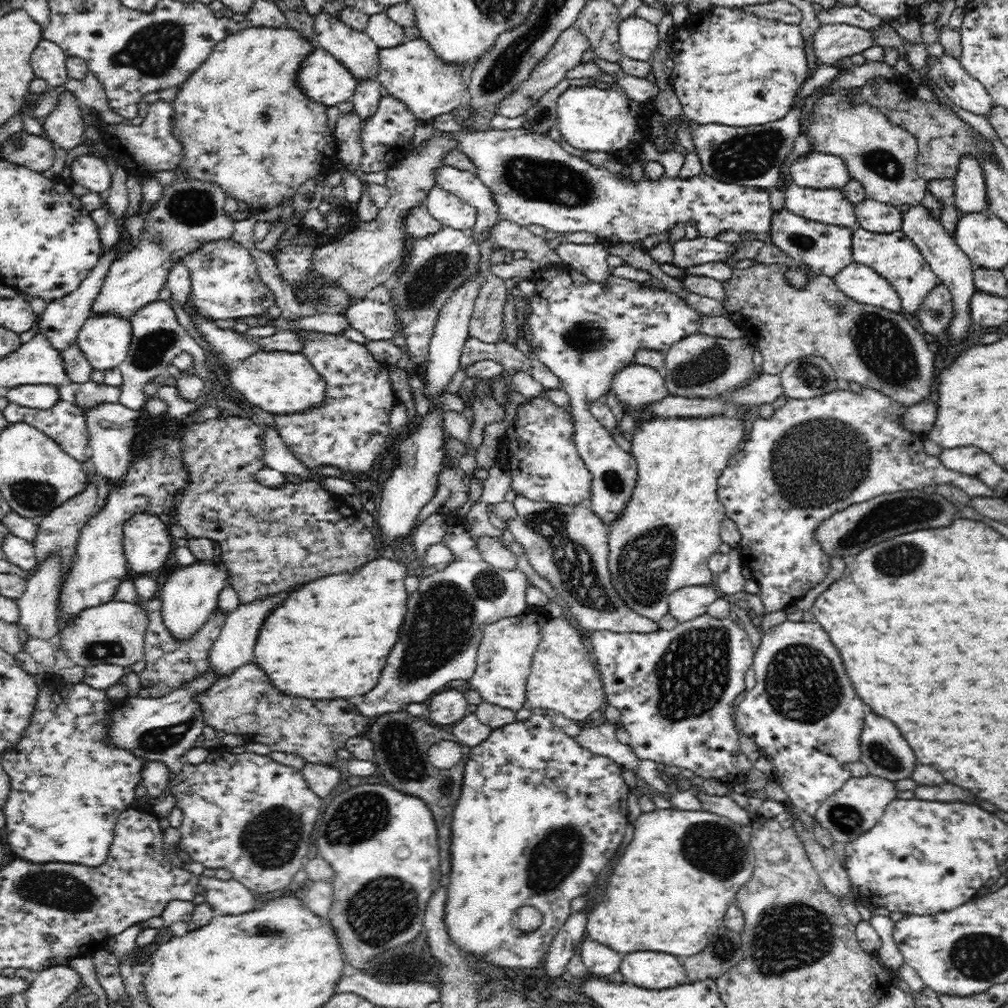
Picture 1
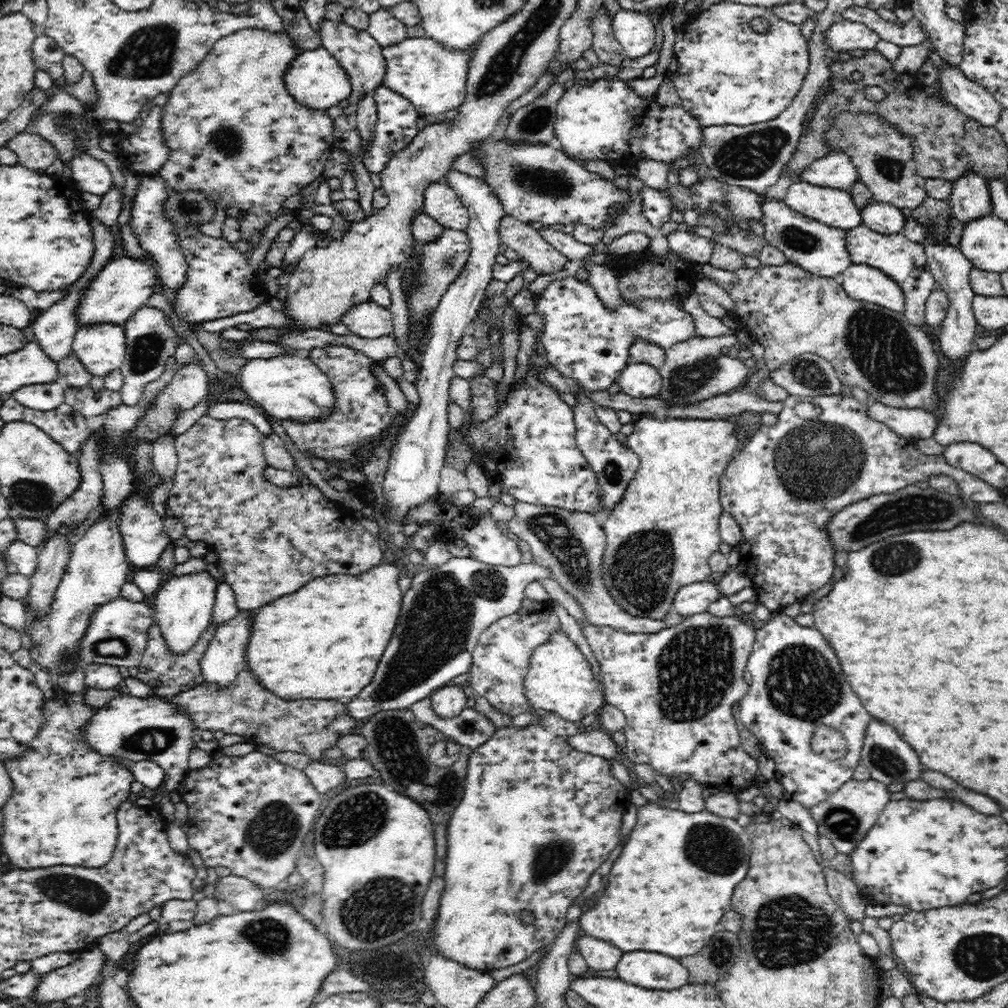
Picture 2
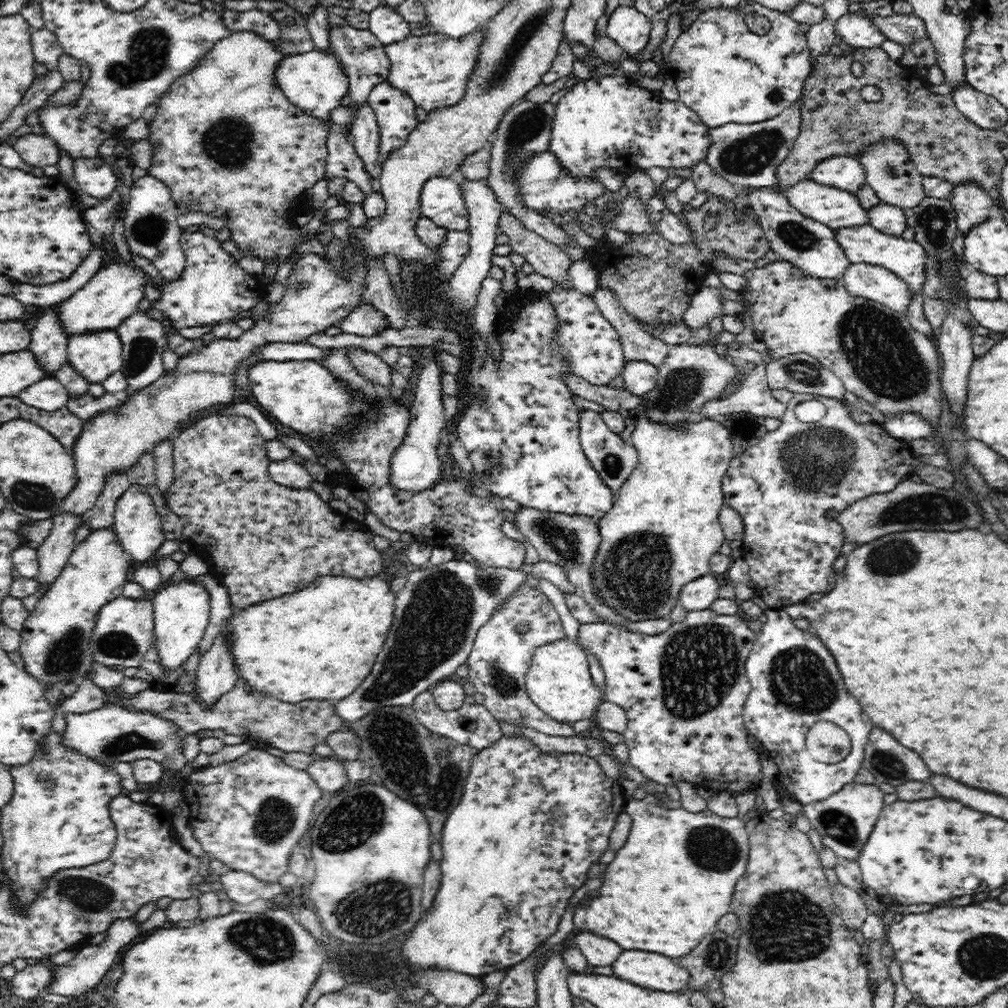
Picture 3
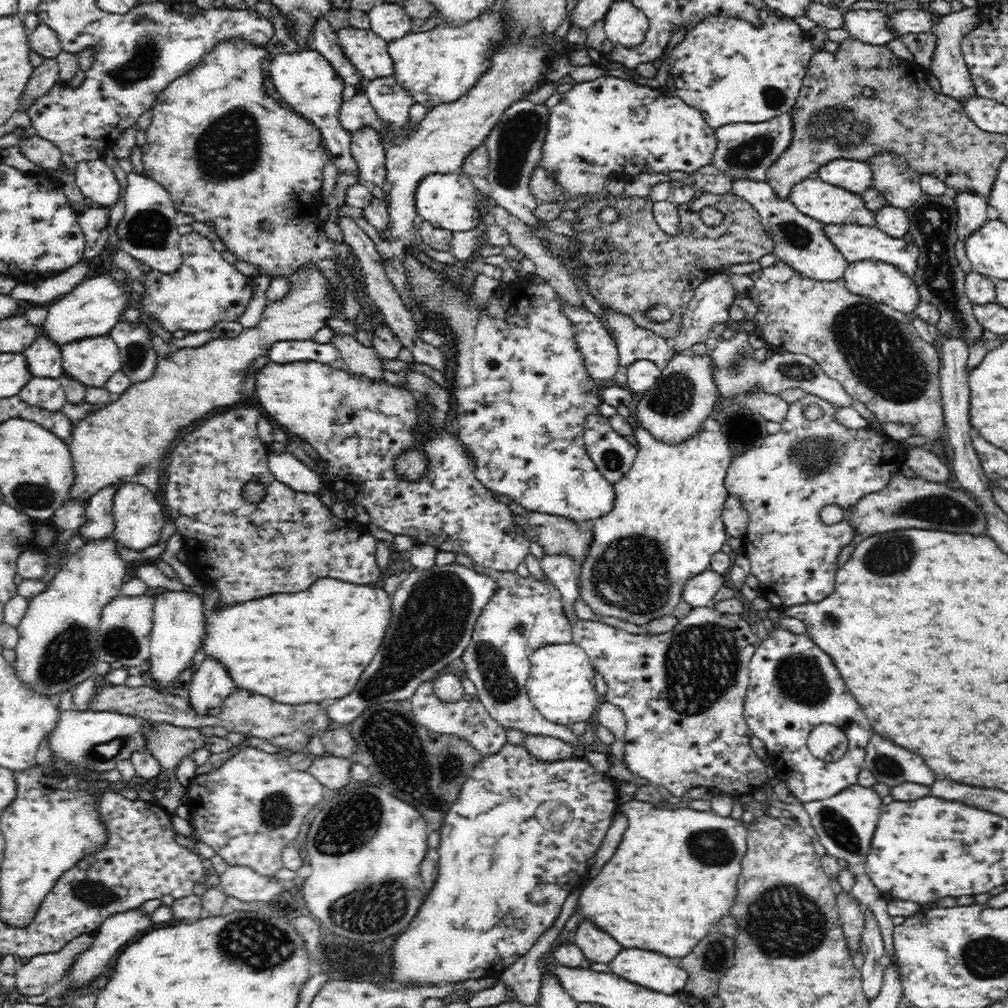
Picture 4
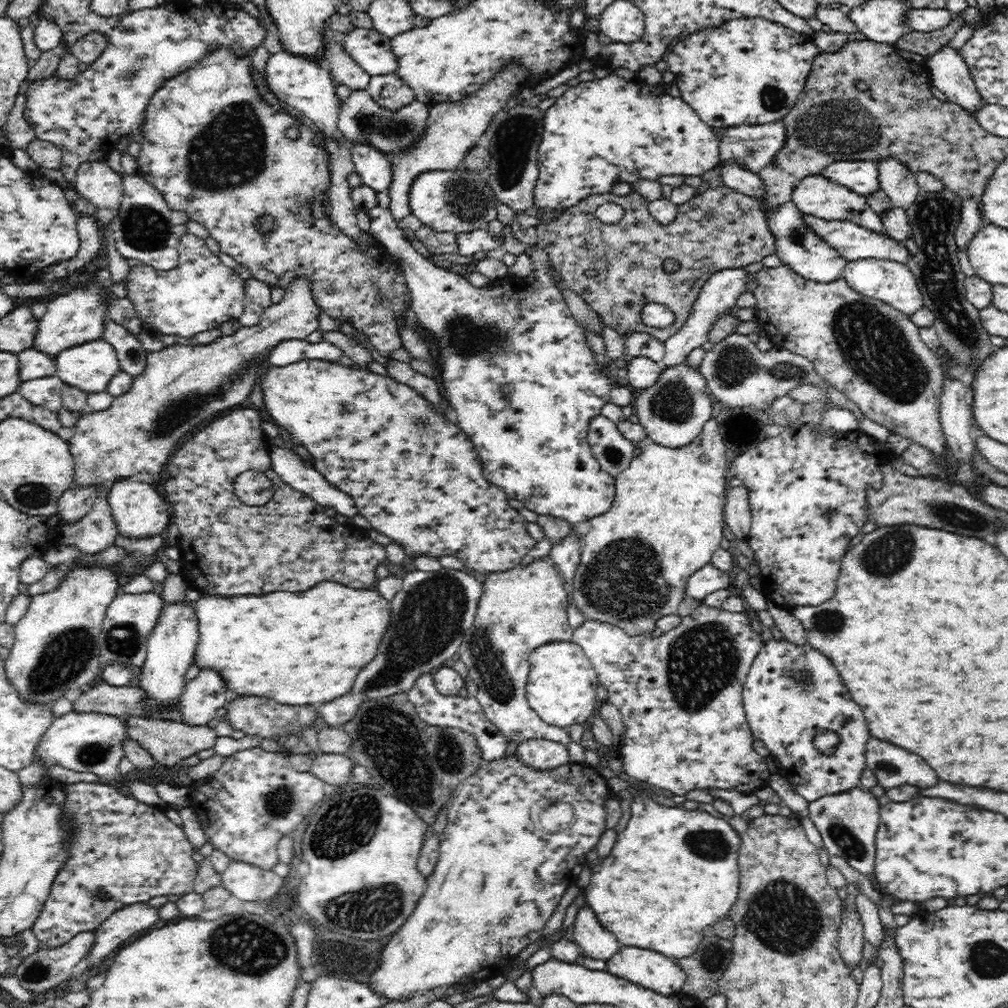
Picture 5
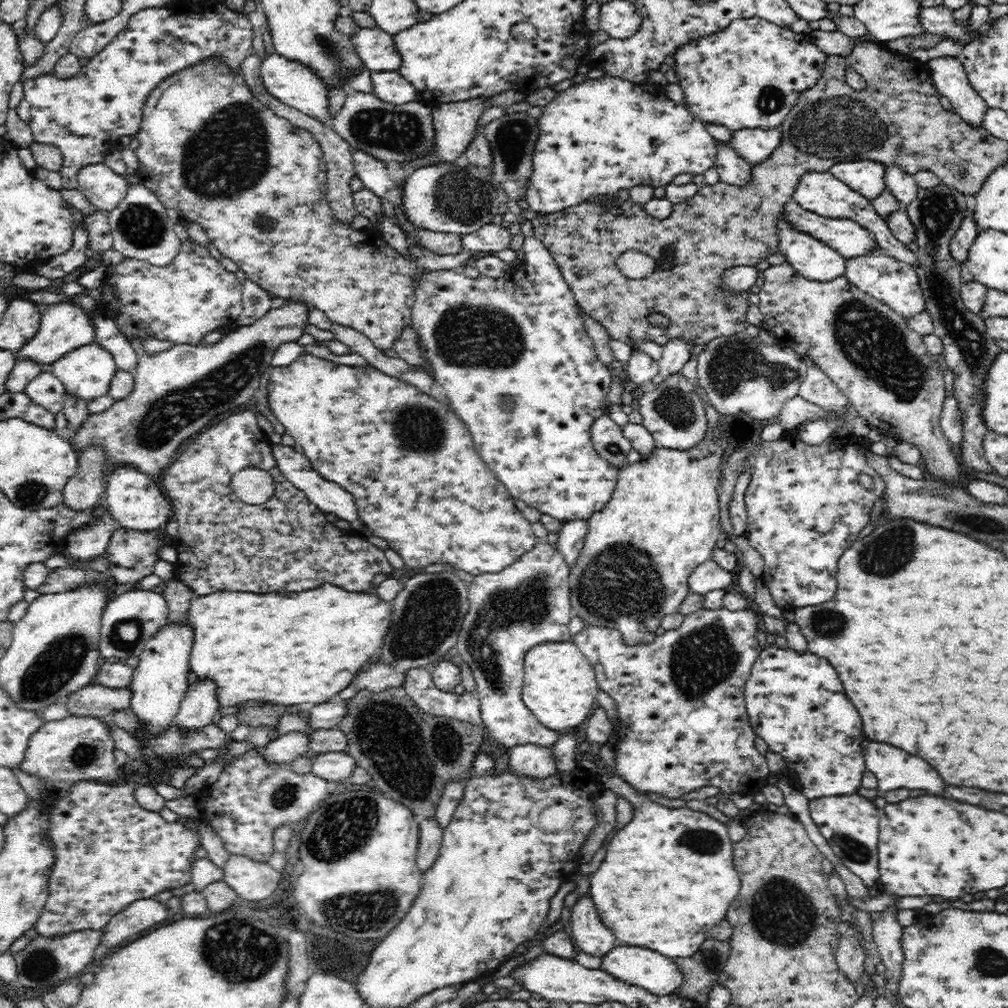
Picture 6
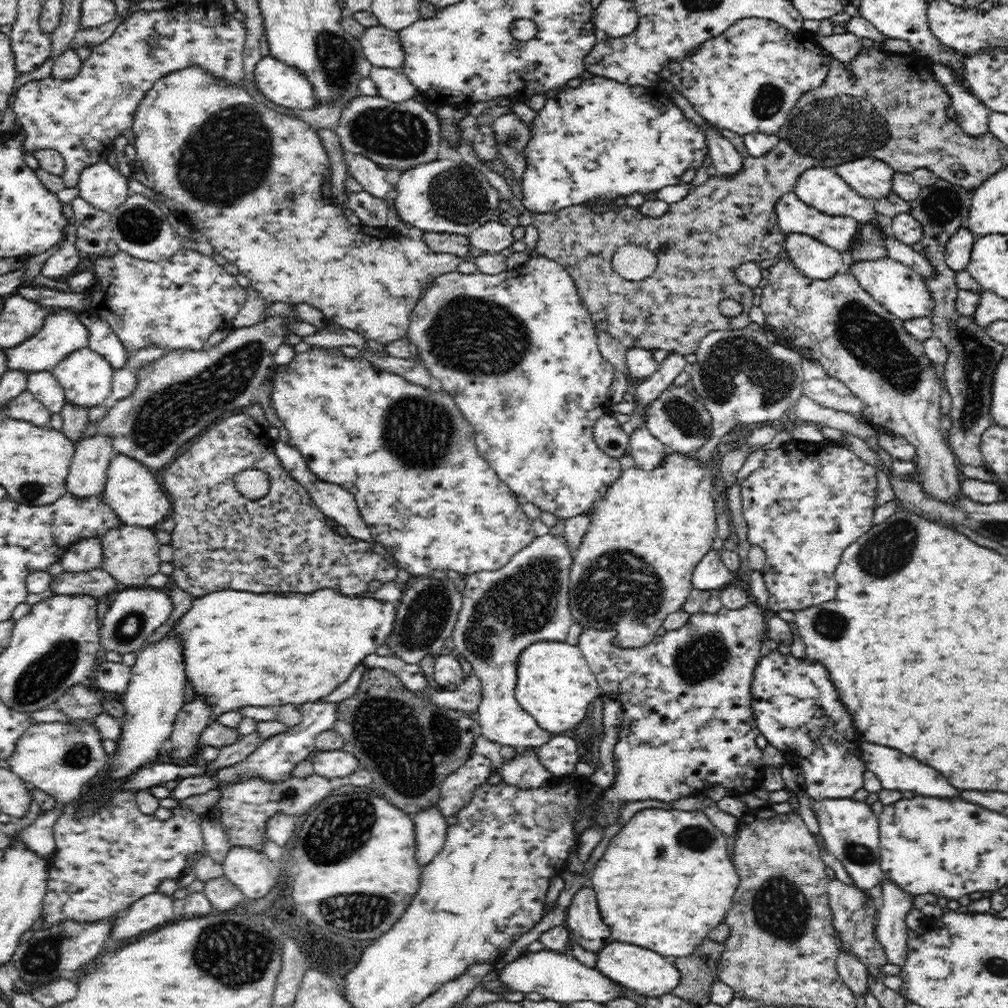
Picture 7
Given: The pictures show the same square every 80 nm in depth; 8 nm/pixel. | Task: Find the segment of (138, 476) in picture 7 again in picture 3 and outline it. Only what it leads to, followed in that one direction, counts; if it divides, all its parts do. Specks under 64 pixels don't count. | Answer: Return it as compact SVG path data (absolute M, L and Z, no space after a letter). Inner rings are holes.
M134 482L118 500L116 500L116 509L113 528L116 537L120 541L125 554L136 562L146 562L150 560L158 548L167 540L162 531L162 520L152 498L146 492L146 488L139 486Z

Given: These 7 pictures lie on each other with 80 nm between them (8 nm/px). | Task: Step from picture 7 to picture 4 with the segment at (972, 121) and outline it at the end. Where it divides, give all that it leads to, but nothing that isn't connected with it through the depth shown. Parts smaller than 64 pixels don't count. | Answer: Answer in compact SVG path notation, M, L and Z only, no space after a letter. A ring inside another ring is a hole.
M964 7L958 16L947 15L941 17L935 15L934 26L931 30L931 32L938 37L938 40L936 40L936 50L932 56L932 64L930 64L927 69L930 74L933 74L939 80L941 93L955 98L955 100L958 100L961 103L970 100L970 97L977 94L969 70L967 69L965 58L962 54L961 45L963 39L979 23L978 14L980 14L978 13L978 7Z

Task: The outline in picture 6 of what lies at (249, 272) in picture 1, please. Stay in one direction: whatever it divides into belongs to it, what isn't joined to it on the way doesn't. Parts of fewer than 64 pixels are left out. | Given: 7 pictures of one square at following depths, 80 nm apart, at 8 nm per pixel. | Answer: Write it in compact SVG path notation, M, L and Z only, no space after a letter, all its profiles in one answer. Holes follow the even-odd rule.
M191 239L181 242L178 255L164 267L126 257L122 264L114 268L114 274L110 274L108 284L112 284L114 294L124 304L124 308L120 308L120 316L110 314L110 318L118 325L119 333L124 332L122 336L128 336L128 338L134 338L134 326L128 326L128 320L130 320L130 324L136 324L140 328L140 332L146 332L154 338L172 340L176 345L180 343L200 345L203 337L209 332L218 330L226 324L235 326L236 318L243 310L240 280L234 273L226 270L220 261L212 257L207 248L195 244Z

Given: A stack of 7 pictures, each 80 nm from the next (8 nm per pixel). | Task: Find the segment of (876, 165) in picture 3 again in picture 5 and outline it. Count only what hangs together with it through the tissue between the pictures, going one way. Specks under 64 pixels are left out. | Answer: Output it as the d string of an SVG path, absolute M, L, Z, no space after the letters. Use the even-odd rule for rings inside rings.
M885 158L876 163L879 172L879 188L886 193L894 207L908 208L918 198L920 191L916 173L910 171L896 158Z

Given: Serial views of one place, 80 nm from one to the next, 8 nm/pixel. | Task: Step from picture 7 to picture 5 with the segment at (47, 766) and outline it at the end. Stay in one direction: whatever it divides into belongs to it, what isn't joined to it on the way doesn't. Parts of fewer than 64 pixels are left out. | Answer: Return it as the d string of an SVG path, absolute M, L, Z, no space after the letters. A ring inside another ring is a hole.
M73 710L60 717L56 717L48 731L42 734L42 738L39 738L38 746L34 749L36 749L36 756L42 758L46 766L51 767L54 764L58 764L58 766L64 766L64 768L74 770L74 772L94 772L96 776L110 780L110 774L112 776L120 775L118 764L125 756L122 746L124 746L124 740L128 740L128 738L127 722L124 719L102 713L83 713Z

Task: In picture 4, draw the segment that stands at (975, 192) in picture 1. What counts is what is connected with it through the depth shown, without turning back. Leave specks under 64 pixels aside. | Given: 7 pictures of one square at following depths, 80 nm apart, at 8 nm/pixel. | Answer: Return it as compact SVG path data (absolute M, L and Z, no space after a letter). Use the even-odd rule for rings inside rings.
M958 192L954 195L959 216L957 220L958 240L964 241L988 220L986 217L987 197L978 196L972 192Z

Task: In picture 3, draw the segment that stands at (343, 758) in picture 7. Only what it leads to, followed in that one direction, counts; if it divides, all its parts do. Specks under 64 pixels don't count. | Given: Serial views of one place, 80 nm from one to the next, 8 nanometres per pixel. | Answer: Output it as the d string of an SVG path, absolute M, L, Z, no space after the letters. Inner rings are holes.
M316 757L307 768L307 773L317 782L322 792L334 792L340 790L349 778L345 769L344 761L337 761L335 757Z

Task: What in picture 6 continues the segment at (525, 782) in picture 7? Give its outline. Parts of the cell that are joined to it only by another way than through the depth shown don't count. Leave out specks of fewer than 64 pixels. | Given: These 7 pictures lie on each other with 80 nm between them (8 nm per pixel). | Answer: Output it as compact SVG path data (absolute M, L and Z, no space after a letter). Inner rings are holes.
M518 745L509 747L508 769L516 775L546 778L557 772L552 745Z

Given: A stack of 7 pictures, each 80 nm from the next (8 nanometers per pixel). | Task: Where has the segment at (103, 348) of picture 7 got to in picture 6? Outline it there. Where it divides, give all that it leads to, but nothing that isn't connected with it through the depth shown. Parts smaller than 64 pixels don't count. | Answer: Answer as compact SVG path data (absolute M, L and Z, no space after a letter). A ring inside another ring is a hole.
M101 315L90 317L94 323L94 343L108 350L119 370L133 372L138 364L138 355L126 337L119 333L118 325L111 318L102 318Z

